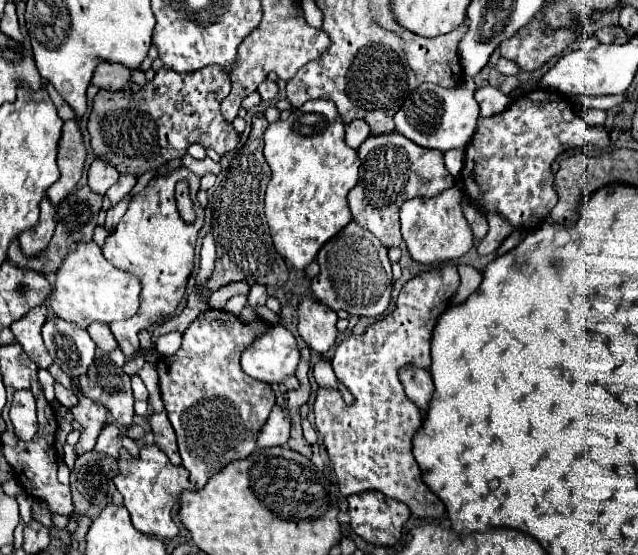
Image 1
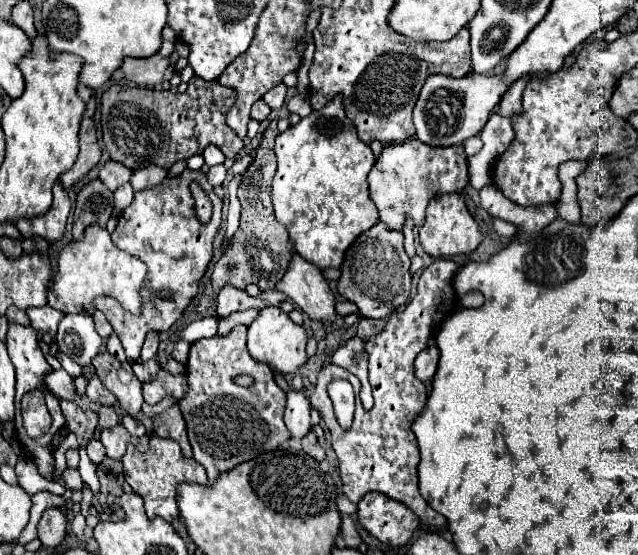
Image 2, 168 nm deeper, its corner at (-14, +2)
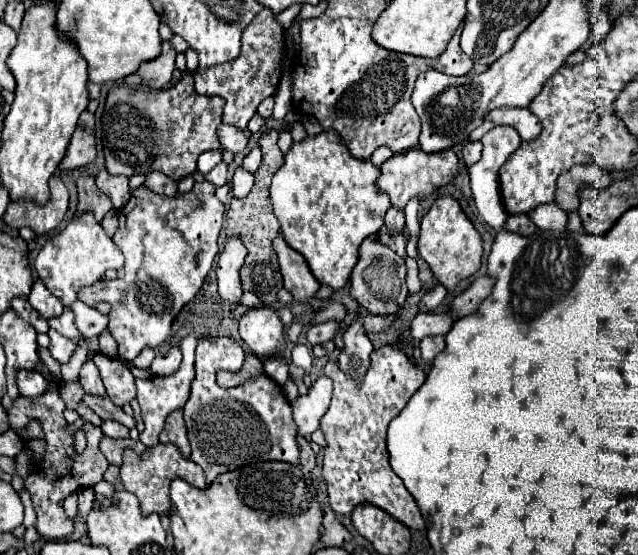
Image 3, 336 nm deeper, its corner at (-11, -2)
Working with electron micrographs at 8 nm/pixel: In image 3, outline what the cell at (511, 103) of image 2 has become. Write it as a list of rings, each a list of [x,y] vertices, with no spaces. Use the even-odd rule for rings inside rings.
[[[495,108],[493,112],[489,112],[483,120],[483,124],[471,132],[471,140],[481,140],[481,136],[485,132],[489,132],[495,126],[513,126],[521,140],[533,140],[537,138],[537,134],[541,132],[541,122],[535,114],[529,112],[529,108]]]

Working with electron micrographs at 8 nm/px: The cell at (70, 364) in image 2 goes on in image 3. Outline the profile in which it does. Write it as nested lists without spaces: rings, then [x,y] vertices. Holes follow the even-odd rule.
[[[49,330],[47,334],[49,334],[49,338],[51,338],[51,344],[49,344],[51,356],[53,356],[59,364],[67,364],[69,358],[71,358],[71,354],[73,354],[73,350],[75,350],[75,342],[59,336],[55,330]]]

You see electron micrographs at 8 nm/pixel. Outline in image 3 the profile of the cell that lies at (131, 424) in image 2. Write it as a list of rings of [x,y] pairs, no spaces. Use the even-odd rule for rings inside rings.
[[[113,420],[103,422],[101,430],[103,430],[105,436],[113,436],[113,438],[129,438],[129,428],[123,426],[123,424],[119,424],[119,422],[113,422]]]

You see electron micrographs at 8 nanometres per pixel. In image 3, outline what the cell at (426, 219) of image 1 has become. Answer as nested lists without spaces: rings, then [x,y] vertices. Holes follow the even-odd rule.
[[[451,196],[435,198],[429,212],[421,218],[421,234],[419,234],[417,250],[419,250],[419,256],[431,266],[439,283],[443,284],[449,293],[455,289],[459,280],[479,270],[481,254],[483,254],[479,232],[469,222],[459,202]]]

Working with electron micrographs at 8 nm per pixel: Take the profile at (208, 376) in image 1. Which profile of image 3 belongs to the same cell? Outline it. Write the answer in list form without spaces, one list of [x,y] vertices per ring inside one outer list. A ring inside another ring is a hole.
[[[227,336],[215,340],[201,338],[195,350],[195,380],[183,412],[189,430],[191,460],[203,468],[207,484],[211,484],[219,474],[263,460],[299,462],[297,430],[291,420],[291,406],[283,388],[275,380],[259,376],[229,390],[217,386],[215,374],[219,370],[239,372],[245,364],[245,356],[247,352],[241,344]]]

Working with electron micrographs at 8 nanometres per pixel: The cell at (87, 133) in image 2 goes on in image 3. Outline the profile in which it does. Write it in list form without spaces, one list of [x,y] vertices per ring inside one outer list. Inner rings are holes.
[[[83,112],[73,132],[71,144],[67,148],[65,158],[59,164],[61,172],[69,172],[81,166],[87,166],[95,160],[95,118],[91,112]]]

